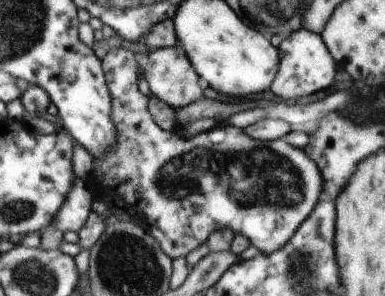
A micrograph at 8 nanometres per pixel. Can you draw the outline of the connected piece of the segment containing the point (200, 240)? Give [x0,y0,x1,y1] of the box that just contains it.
[92,47,325,260]

